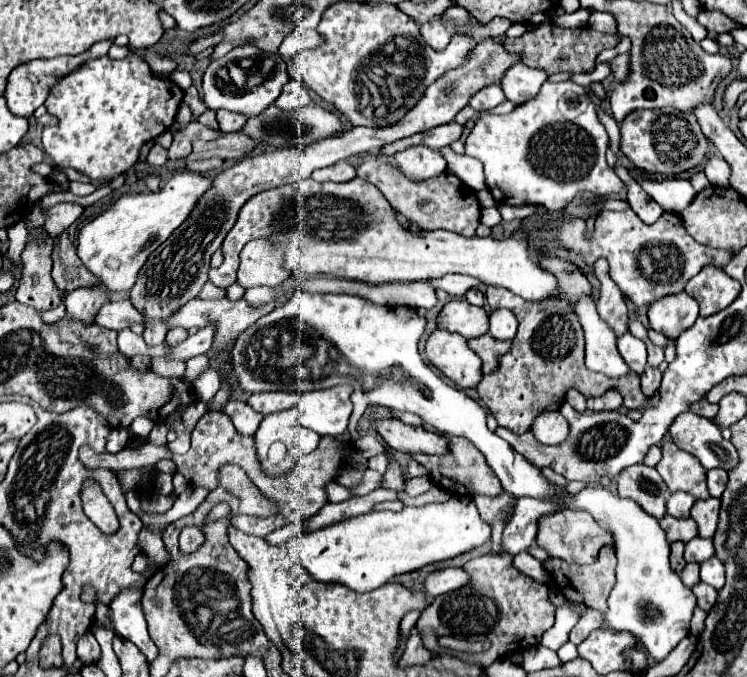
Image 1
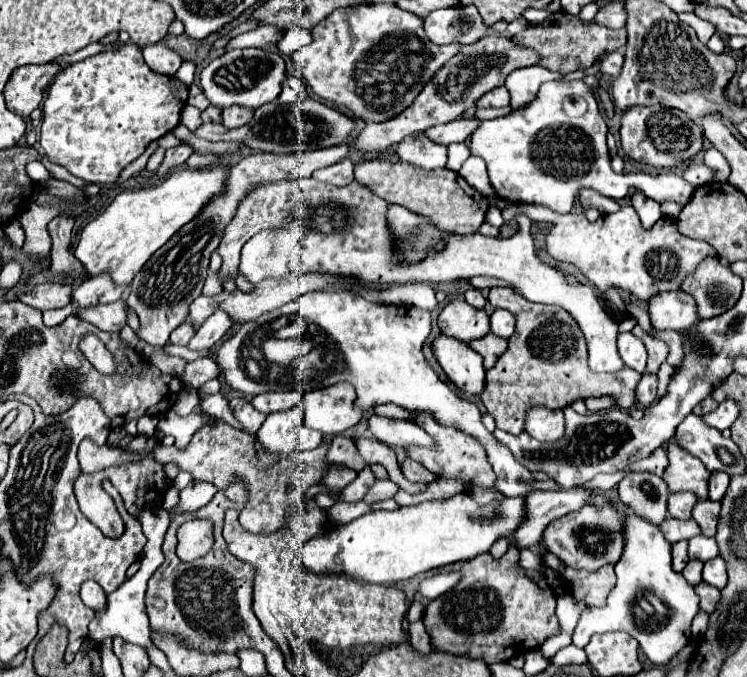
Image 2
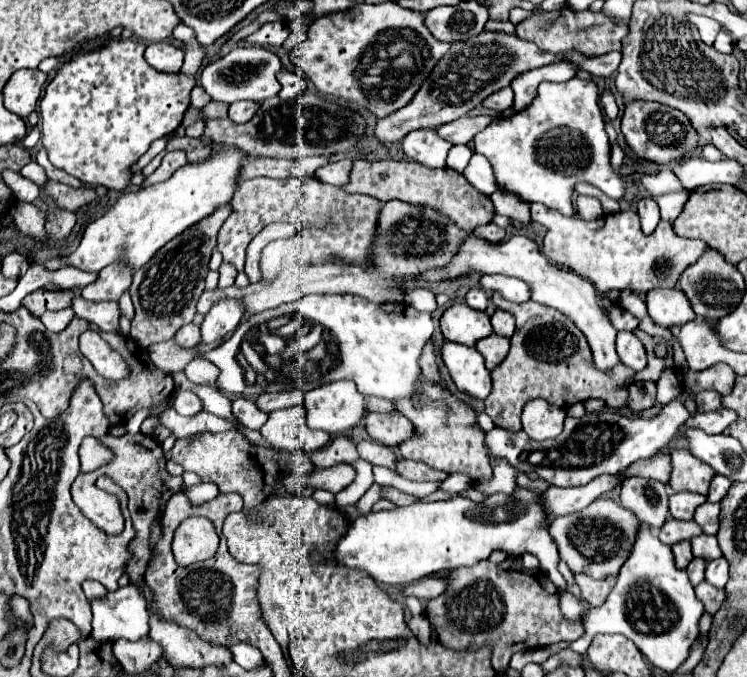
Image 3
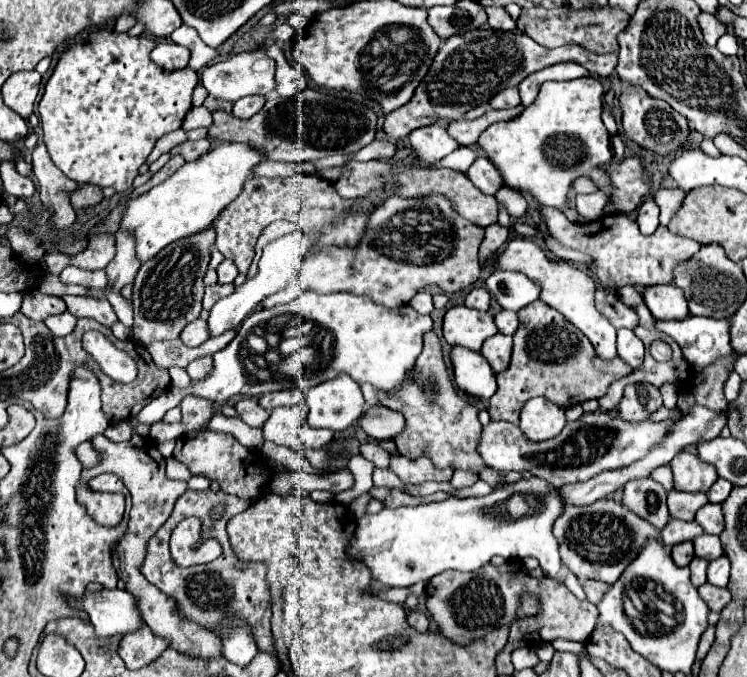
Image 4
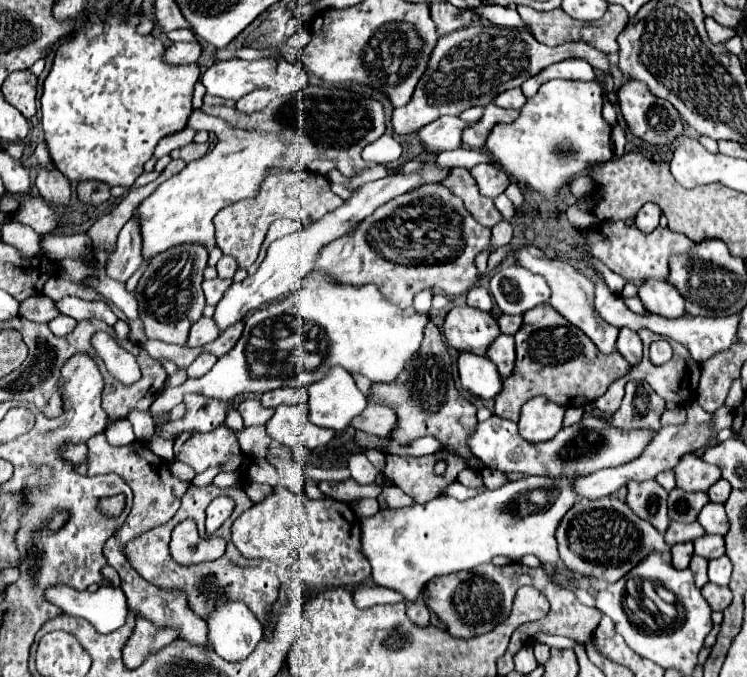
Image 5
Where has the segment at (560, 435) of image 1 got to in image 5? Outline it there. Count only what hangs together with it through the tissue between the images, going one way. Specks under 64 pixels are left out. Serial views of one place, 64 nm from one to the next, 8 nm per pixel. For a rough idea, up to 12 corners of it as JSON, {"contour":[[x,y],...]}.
{"contour":[[544,396],[522,406],[518,430],[546,442],[562,428],[564,406]]}

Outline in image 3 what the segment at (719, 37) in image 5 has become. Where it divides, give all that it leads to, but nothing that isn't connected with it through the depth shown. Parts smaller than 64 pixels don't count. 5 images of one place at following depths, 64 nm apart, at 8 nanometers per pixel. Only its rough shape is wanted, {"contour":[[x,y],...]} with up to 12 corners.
{"contour":[[688,14],[702,42],[714,42],[720,24],[712,18]]}

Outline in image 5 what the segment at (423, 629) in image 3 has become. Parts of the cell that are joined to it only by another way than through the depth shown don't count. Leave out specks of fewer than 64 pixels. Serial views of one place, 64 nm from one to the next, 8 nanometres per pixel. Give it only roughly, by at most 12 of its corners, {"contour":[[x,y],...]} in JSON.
{"contour":[[424,602],[408,604],[408,618],[416,626],[430,624],[430,610]]}

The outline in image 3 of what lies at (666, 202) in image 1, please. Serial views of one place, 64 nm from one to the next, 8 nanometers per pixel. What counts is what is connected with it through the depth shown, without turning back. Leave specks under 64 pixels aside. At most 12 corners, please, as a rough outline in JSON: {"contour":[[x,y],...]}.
{"contour":[[592,80],[544,82],[476,134],[498,188],[576,213],[580,182],[614,200],[688,194],[670,168],[612,170]]}

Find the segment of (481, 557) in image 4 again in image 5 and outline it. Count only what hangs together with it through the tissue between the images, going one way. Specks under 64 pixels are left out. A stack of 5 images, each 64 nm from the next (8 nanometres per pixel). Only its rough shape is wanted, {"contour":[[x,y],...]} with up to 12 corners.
{"contour":[[524,476],[362,520],[378,586],[534,554],[548,572],[572,480]]}

